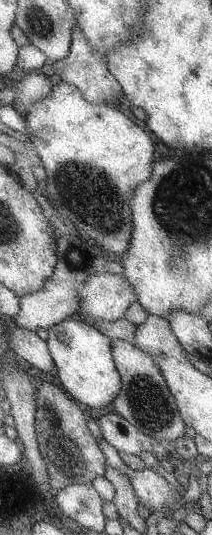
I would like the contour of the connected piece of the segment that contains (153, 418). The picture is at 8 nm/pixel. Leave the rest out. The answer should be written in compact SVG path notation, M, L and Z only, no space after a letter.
M114 338L110 339L110 343L112 344L113 361L120 375L121 387L116 399L110 403L108 409L121 415L144 435L159 442L164 440L177 444L179 437L184 434L185 422L157 363L153 361L150 354L135 346L128 339Z

